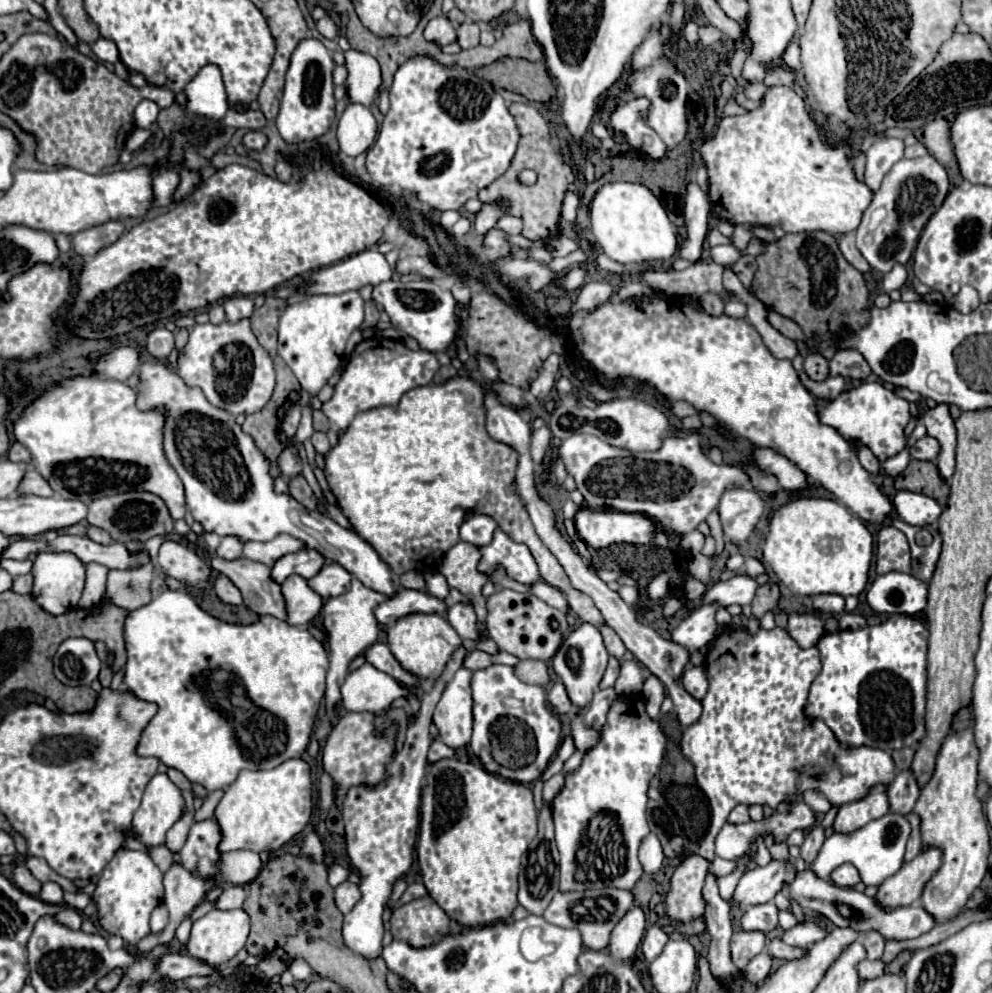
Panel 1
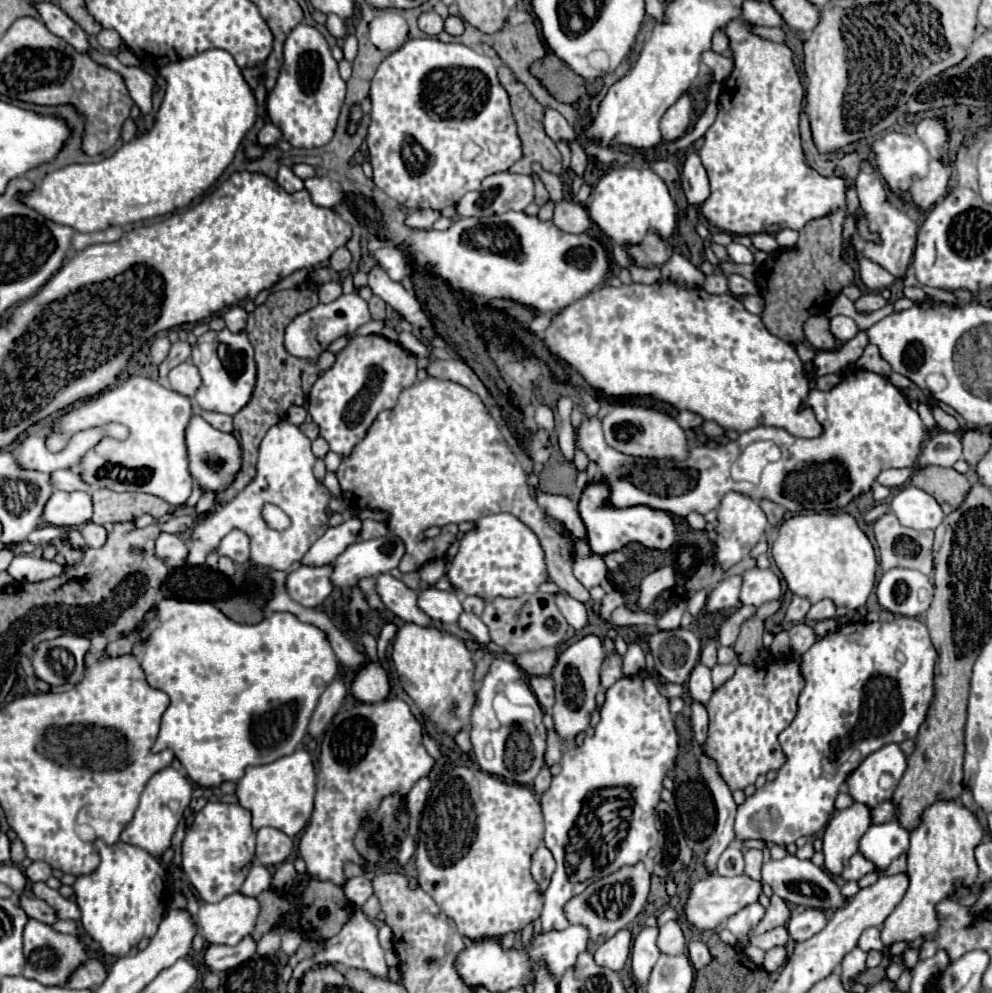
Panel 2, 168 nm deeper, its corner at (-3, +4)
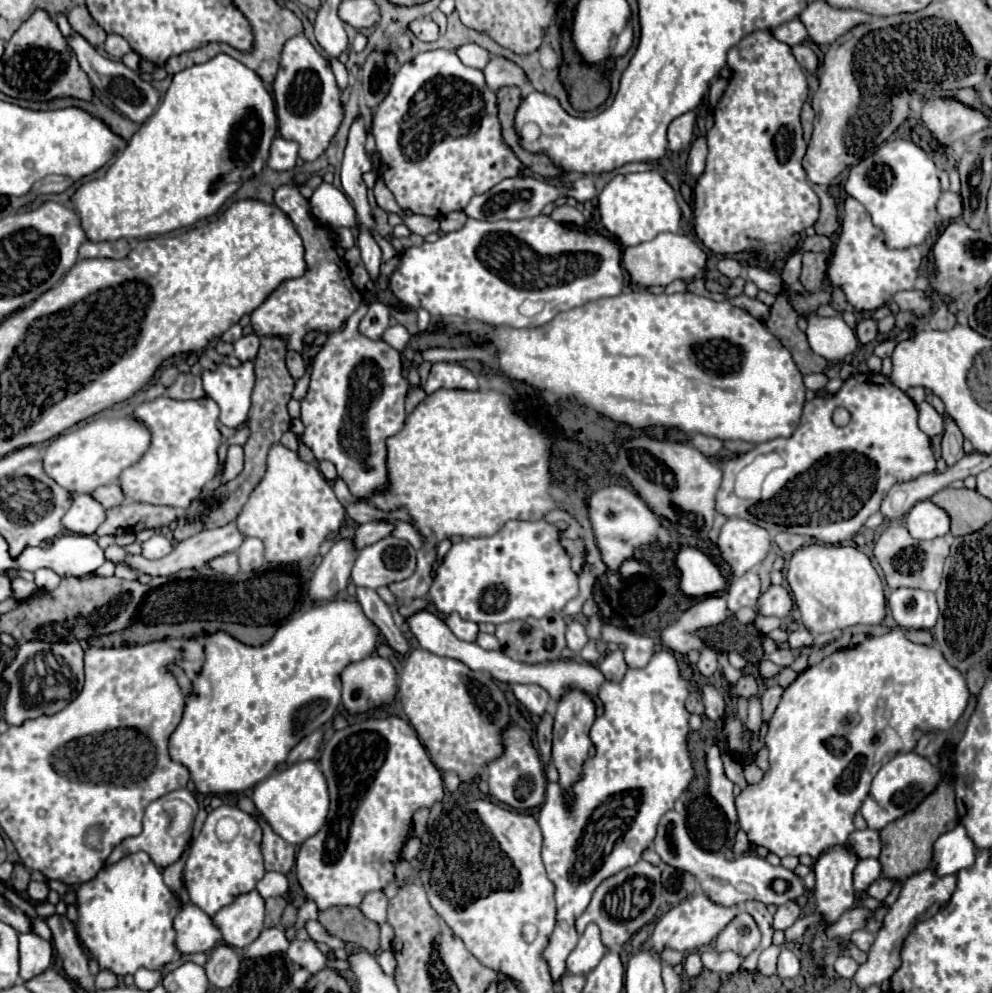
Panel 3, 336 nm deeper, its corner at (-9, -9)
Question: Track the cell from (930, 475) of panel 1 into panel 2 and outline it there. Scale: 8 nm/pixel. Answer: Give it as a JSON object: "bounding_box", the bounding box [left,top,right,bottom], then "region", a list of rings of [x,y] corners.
{"bounding_box":[910,465,970,515],"region":[[[930,465],[930,467],[914,473],[910,483],[914,487],[930,493],[940,503],[940,507],[944,509],[946,515],[952,513],[954,509],[958,509],[958,505],[962,505],[966,493],[970,491],[970,481],[966,475],[962,475],[954,469],[936,467],[936,465]]]}

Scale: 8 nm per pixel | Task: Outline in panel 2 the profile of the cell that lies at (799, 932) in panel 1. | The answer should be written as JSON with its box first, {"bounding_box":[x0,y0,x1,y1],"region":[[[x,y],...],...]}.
{"bounding_box":[788,909,826,941],"region":[[[804,909],[802,913],[794,913],[788,921],[788,933],[794,941],[806,941],[826,925],[826,911],[822,909]]]}

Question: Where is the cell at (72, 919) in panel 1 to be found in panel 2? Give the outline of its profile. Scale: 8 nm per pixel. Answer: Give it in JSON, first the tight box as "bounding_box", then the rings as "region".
{"bounding_box":[18,895,58,925],"region":[[[18,895],[18,907],[30,917],[36,919],[40,923],[52,925],[58,917],[54,913],[54,909],[50,905],[46,905],[42,899],[34,899],[34,897],[26,897],[26,895]]]}

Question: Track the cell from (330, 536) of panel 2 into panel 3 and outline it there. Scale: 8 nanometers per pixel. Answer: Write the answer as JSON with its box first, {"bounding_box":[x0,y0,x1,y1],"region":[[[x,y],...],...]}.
{"bounding_box":[352,520,392,550],"region":[[[374,520],[374,522],[368,522],[368,524],[358,524],[354,534],[352,534],[354,548],[362,550],[362,548],[386,538],[390,532],[392,532],[392,524],[386,524],[386,522]]]}

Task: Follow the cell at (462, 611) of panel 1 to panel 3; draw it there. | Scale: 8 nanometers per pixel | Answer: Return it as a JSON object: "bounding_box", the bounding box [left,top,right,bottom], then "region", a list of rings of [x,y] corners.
{"bounding_box":[476,634,500,650],"region":[[[478,634],[478,638],[476,638],[476,644],[478,646],[482,646],[482,648],[486,648],[486,650],[500,650],[500,644],[498,644],[498,640],[496,640],[496,636],[494,634]]]}

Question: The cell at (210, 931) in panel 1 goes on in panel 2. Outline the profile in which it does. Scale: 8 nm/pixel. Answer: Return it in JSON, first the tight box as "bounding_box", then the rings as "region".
{"bounding_box":[198,893,258,945],"region":[[[232,893],[218,903],[200,903],[198,927],[208,943],[236,945],[254,931],[258,901],[242,893]]]}

